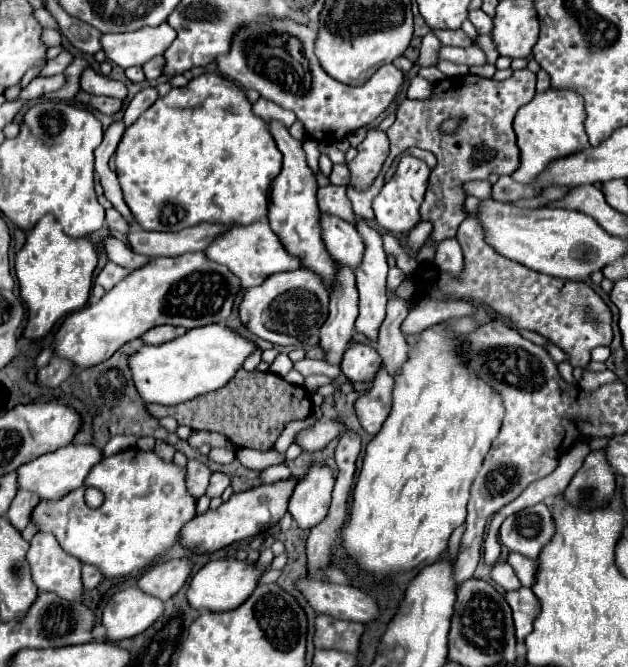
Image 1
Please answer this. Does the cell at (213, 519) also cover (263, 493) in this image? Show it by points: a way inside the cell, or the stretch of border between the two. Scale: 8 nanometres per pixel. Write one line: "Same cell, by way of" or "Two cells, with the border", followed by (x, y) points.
Same cell, by way of (239, 505)

